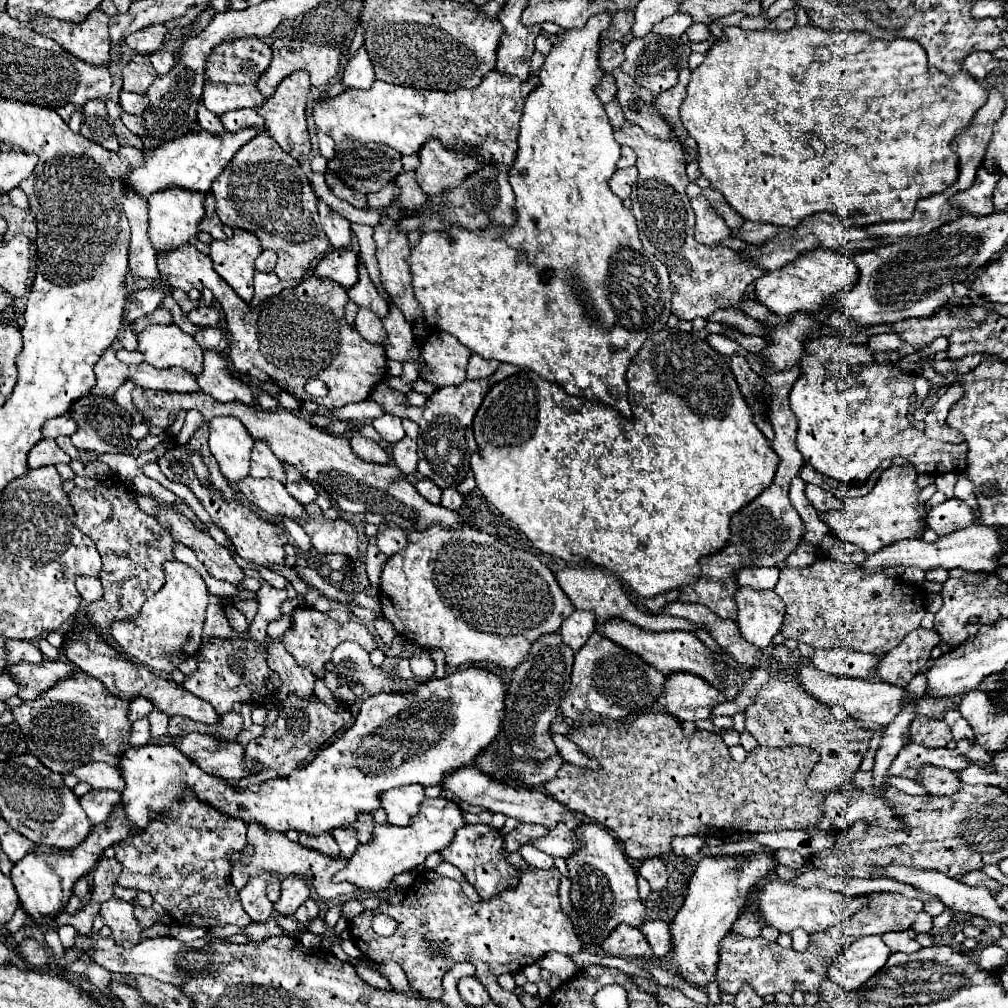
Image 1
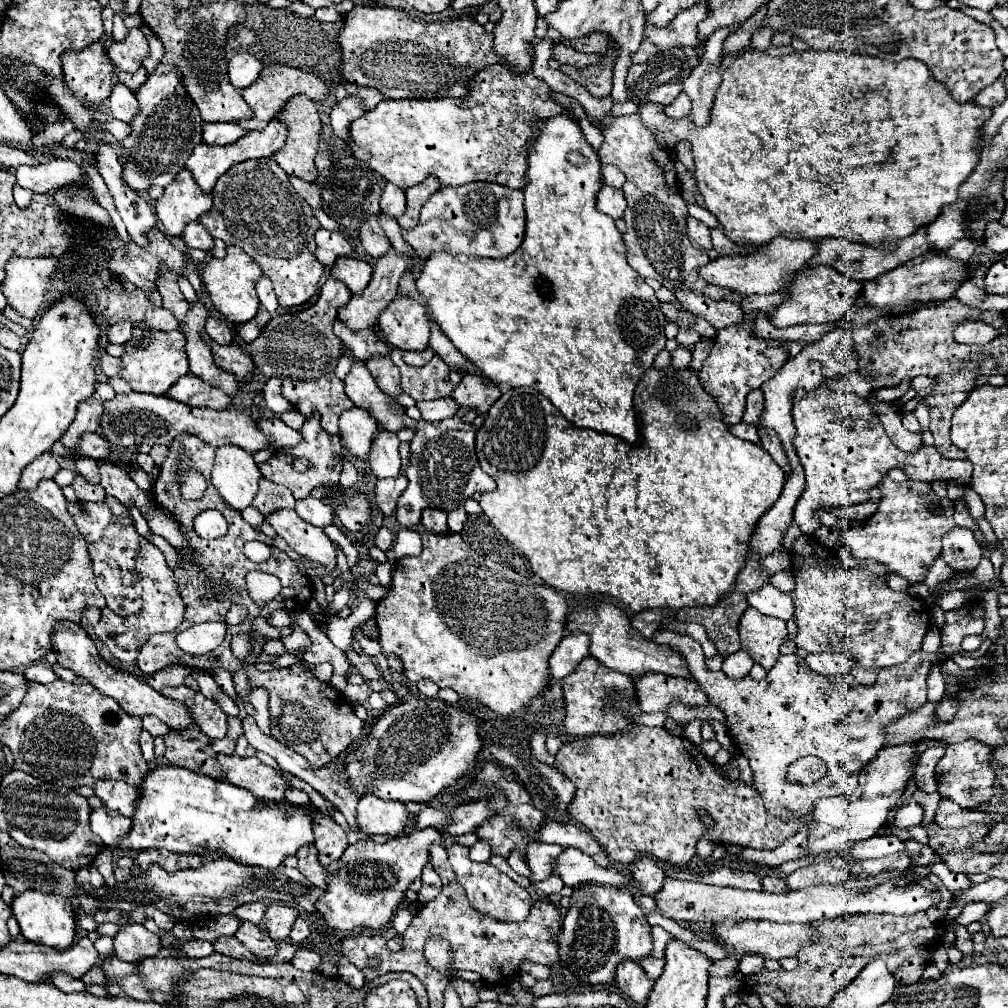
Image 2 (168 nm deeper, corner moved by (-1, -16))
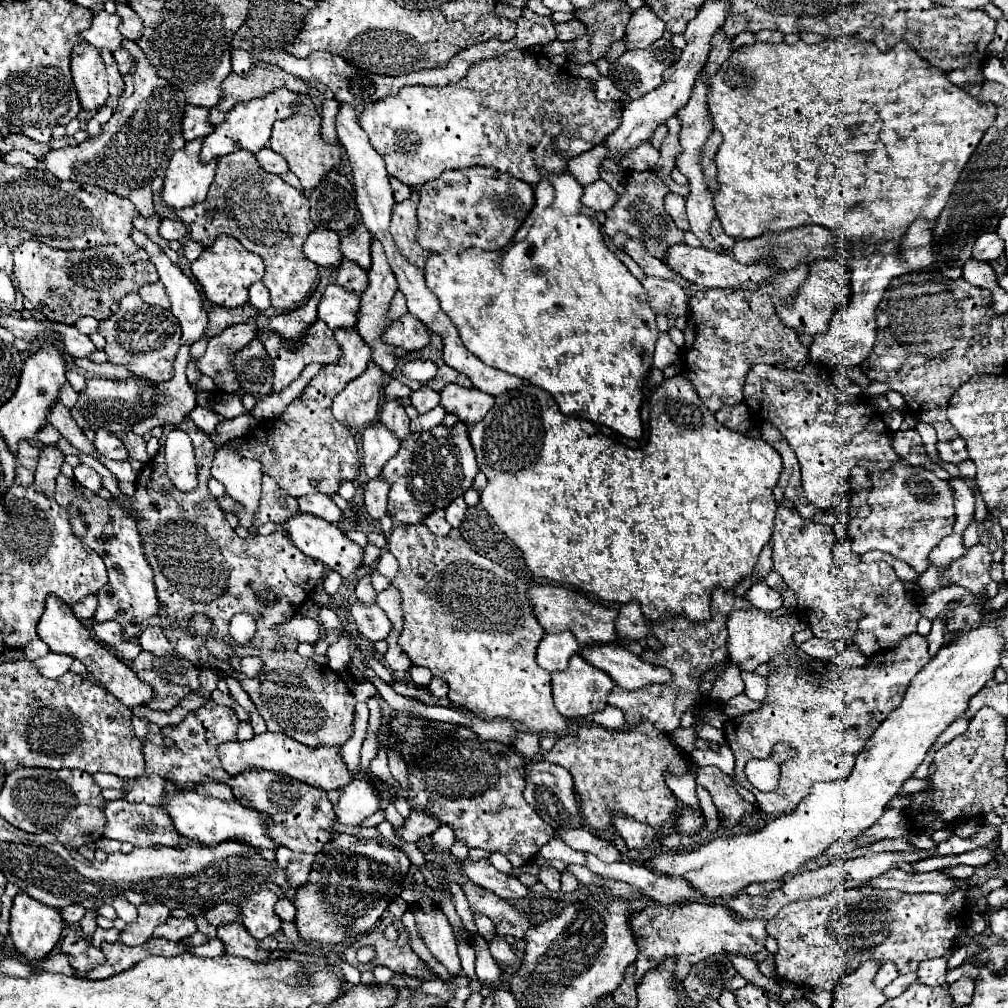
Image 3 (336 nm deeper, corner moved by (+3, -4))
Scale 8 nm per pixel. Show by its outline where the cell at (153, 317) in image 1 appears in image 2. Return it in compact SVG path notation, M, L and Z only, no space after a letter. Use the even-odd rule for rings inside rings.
M156 308L150 310L144 318L144 326L152 328L152 330L162 330L162 332L172 332L178 328L178 320L174 318L172 312L168 312L166 308Z

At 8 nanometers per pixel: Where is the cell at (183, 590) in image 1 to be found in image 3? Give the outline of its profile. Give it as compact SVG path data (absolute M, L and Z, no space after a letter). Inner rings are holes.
M58 474L56 478L54 500L70 512L74 534L78 534L78 538L84 544L88 544L96 554L100 554L108 568L108 584L98 590L100 606L96 610L94 620L96 622L116 620L123 628L125 639L140 636L142 622L158 614L158 598L154 592L150 566L146 564L142 552L142 538L138 536L134 520L130 520L122 512L122 508L118 508L116 500L108 504L94 492L82 488L82 484L78 484L74 478L66 478L64 474Z

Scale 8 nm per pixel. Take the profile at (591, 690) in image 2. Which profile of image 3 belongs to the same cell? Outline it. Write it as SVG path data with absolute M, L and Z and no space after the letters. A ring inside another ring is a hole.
M574 654L570 658L566 670L552 674L554 704L556 704L558 712L566 718L580 718L580 716L588 716L588 714L604 710L606 698L612 688L614 688L614 682L610 680L610 676L606 676L604 672L600 672L598 668L588 664L580 654Z

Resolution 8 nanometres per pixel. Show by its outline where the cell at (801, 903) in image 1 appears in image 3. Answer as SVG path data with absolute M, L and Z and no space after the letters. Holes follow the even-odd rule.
M688 902L682 908L680 906L682 904L664 908L660 904L652 904L630 918L630 930L638 944L638 956L634 962L636 982L640 982L646 972L660 968L668 958L678 962L676 970L682 972L676 972L676 978L682 980L694 966L692 962L706 960L712 954L730 952L750 958L756 952L764 950L764 940L768 936L764 920L738 920L736 916L730 916L730 912L726 912L726 906L710 906L700 902Z

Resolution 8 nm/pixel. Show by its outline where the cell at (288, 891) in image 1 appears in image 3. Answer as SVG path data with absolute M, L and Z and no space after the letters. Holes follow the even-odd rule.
M260 890L260 892L250 894L246 900L236 902L236 906L240 908L238 922L256 940L266 938L280 928L280 918L274 912L276 900L278 896L272 890Z

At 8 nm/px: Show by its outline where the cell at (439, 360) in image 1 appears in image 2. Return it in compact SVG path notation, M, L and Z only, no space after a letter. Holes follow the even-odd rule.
M452 396L440 398L440 400L432 400L432 402L416 402L416 408L420 410L422 418L428 422L438 422L442 418L450 418L458 412L458 404Z

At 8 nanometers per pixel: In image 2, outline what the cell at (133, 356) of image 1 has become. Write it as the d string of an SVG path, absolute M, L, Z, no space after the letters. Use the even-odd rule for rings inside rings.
M104 354L104 356L100 358L98 364L100 364L102 372L104 372L108 378L112 378L112 376L120 376L120 370L122 370L122 362L120 362L120 358L114 358L114 356Z

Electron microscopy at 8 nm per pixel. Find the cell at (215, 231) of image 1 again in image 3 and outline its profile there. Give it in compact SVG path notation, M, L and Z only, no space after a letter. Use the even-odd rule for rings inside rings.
M162 218L160 228L158 228L158 234L160 234L164 240L182 240L182 238L186 238L188 230L186 230L186 226L180 224L178 220Z

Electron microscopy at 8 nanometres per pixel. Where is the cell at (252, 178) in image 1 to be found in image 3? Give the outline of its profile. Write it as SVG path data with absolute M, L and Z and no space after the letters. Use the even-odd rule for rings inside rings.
M246 150L218 158L216 176L208 190L208 198L190 208L174 210L174 214L188 228L188 238L202 246L210 246L220 234L228 234L250 252L256 252L266 264L262 284L268 288L272 308L276 310L290 310L300 304L320 274L320 268L302 252L302 244L314 230L308 196L286 184L280 176L262 172L254 160L254 154ZM210 208L218 210L214 218L206 216Z

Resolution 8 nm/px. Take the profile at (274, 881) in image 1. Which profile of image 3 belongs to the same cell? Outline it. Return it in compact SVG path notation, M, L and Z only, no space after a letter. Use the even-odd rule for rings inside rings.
M218 904L216 908L212 908L210 912L206 912L206 920L208 924L212 926L222 926L222 924L230 924L238 918L238 914L234 912L234 906L232 904Z

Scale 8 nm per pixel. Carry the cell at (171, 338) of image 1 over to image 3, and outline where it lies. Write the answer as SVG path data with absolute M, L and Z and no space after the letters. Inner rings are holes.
M132 292L120 300L118 312L100 320L98 332L106 338L104 352L108 362L122 364L132 374L152 382L166 382L172 378L172 362L180 348L182 332L178 328L176 316L170 310L150 306L140 298L140 294Z

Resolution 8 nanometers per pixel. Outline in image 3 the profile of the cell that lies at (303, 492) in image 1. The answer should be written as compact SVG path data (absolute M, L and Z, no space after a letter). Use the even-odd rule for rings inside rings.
M320 492L310 494L310 496L300 496L298 504L300 504L300 512L318 516L318 518L322 518L326 522L332 522L332 524L336 524L342 516L342 510L332 502L332 498L330 496L326 498Z

